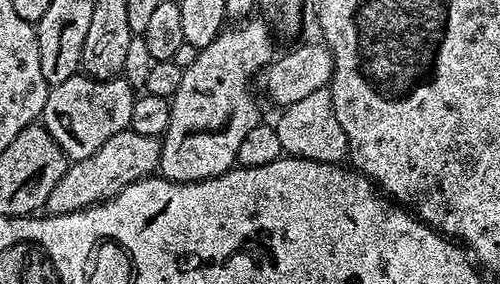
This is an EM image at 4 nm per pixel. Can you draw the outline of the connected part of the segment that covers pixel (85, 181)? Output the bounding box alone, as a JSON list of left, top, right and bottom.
[44,128,162,214]

